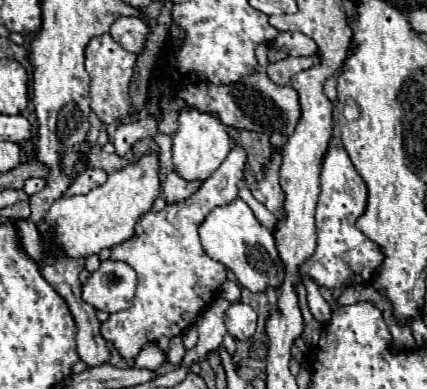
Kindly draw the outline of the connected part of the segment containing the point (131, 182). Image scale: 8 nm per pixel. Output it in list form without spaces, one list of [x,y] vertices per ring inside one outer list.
[[[146,153],[132,165],[114,171],[108,181],[94,191],[86,195],[58,199],[46,215],[46,221],[54,227],[58,247],[70,257],[88,257],[100,253],[102,249],[112,249],[114,245],[128,241],[134,235],[136,221],[152,211],[152,205],[160,195],[158,171],[158,153]]]

